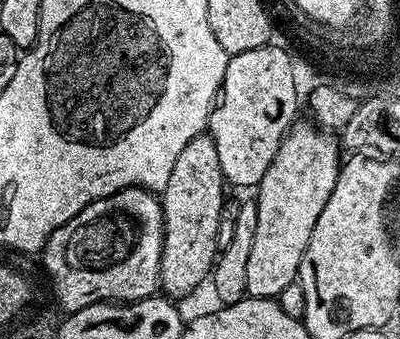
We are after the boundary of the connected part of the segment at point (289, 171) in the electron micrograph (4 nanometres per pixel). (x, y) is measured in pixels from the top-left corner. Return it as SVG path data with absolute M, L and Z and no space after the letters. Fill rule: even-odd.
M295 121L280 144L272 164L268 164L268 172L258 181L256 187L256 237L252 240L252 256L248 256L248 284L246 293L252 298L278 299L280 292L288 288L288 284L298 281L298 269L304 260L304 252L308 248L308 240L312 240L312 228L316 228L316 220L320 220L320 212L324 212L324 204L328 204L328 196L336 188L338 171L344 161L340 142L331 131L323 130L313 121Z

